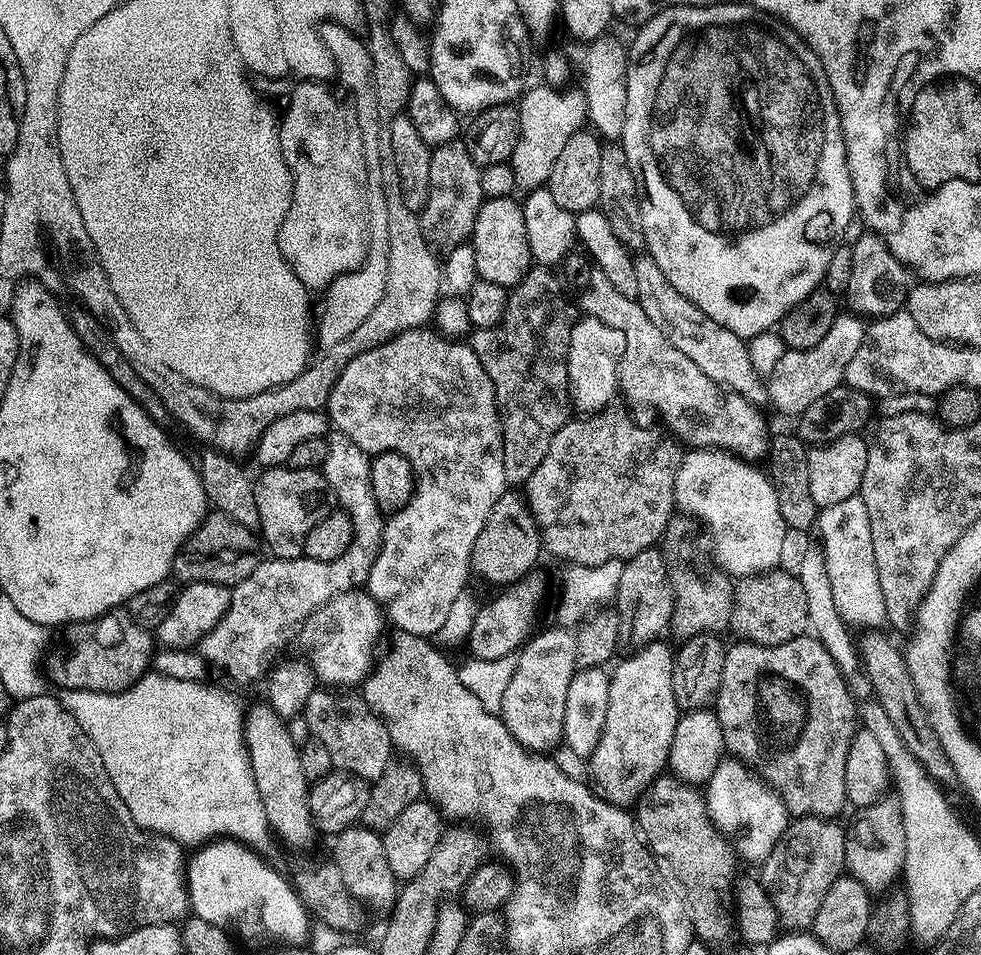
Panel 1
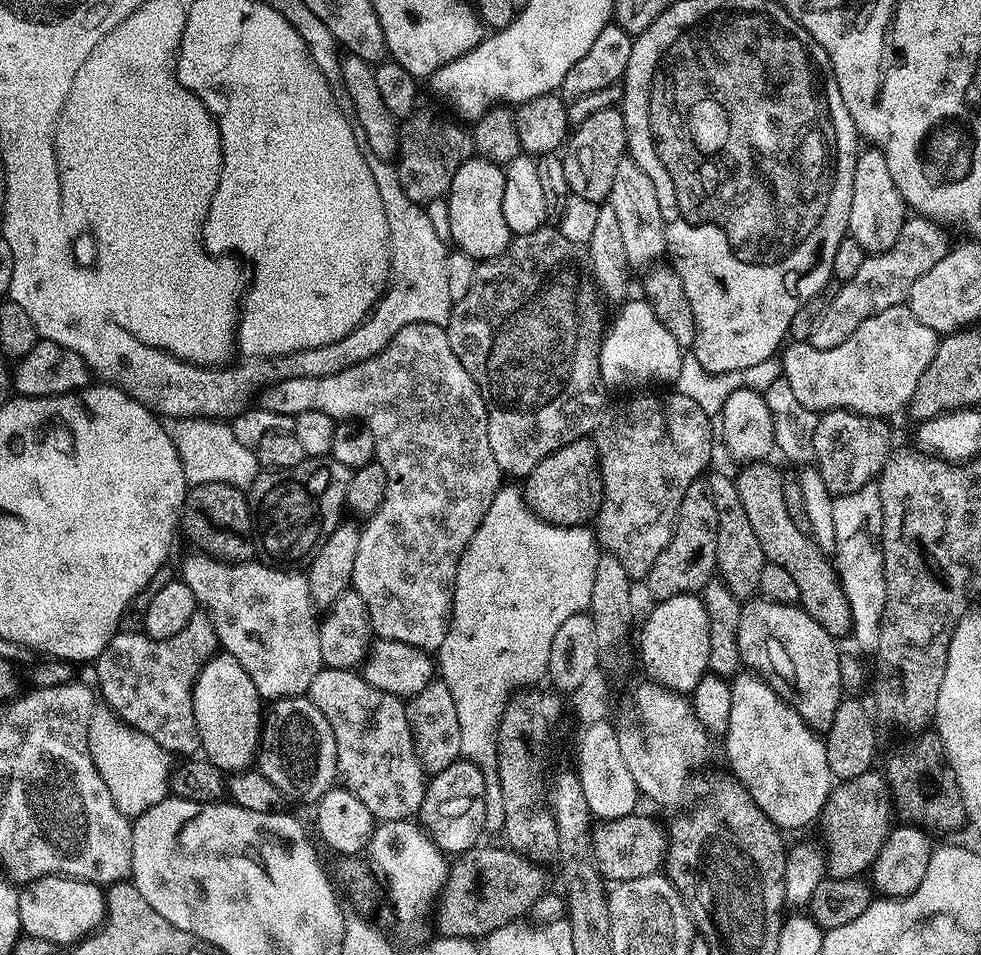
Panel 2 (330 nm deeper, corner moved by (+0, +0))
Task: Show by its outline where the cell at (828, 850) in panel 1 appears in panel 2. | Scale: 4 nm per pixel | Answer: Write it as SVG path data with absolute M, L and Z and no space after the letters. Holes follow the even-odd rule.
M873 770L858 778L839 781L828 796L822 813L823 823L832 824L832 841L826 844L826 872L833 880L863 877L878 858L894 827L894 799L887 779Z

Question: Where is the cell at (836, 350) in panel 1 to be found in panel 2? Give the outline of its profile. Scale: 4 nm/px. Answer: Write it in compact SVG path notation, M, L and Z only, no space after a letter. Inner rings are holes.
M919 214L905 219L902 234L898 234L898 242L885 252L873 252L865 255L861 268L854 273L854 278L842 283L838 296L830 302L826 314L820 319L820 325L808 343L818 350L830 350L830 346L842 346L866 318L874 314L882 314L882 310L890 310L894 306L904 304L910 290L926 270L931 270L950 250L948 232L943 223Z

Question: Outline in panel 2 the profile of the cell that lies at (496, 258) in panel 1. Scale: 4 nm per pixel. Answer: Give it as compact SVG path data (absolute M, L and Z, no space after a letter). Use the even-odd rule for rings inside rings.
M483 158L462 162L458 174L454 174L454 182L450 182L446 199L450 210L451 243L477 262L501 256L512 241L512 231L502 215L503 189L504 168Z

